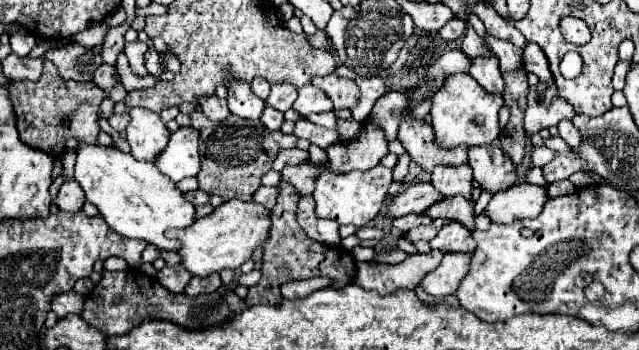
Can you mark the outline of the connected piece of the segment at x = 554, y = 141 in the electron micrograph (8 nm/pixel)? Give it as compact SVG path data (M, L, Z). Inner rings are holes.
M552 135L544 145L550 147L550 149L554 149L554 151L558 151L558 153L562 153L562 155L570 155L570 153L574 153L574 151L564 143L564 139L560 139L558 135Z

